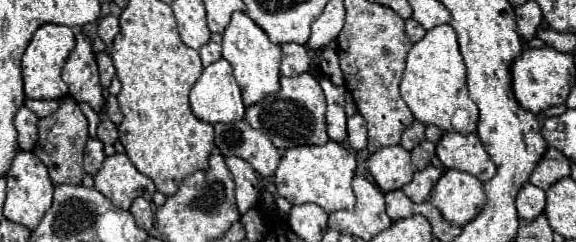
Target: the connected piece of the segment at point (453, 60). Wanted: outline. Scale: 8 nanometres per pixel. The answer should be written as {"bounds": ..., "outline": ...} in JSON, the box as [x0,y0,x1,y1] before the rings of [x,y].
{"bounds":[400,24,478,132],"outline":[[[450,24],[436,26],[412,46],[406,58],[406,70],[400,82],[400,94],[410,112],[422,124],[434,124],[444,132],[476,132],[478,106],[470,100],[466,88],[466,66],[458,50],[456,32]]]}

